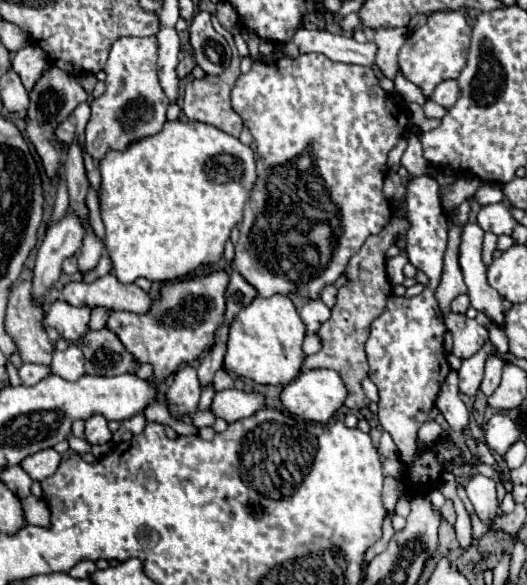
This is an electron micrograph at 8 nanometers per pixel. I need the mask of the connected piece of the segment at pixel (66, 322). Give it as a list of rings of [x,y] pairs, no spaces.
[[[54,301],[46,311],[42,325],[46,329],[54,327],[66,341],[76,343],[88,331],[90,307],[72,307],[66,301]]]

